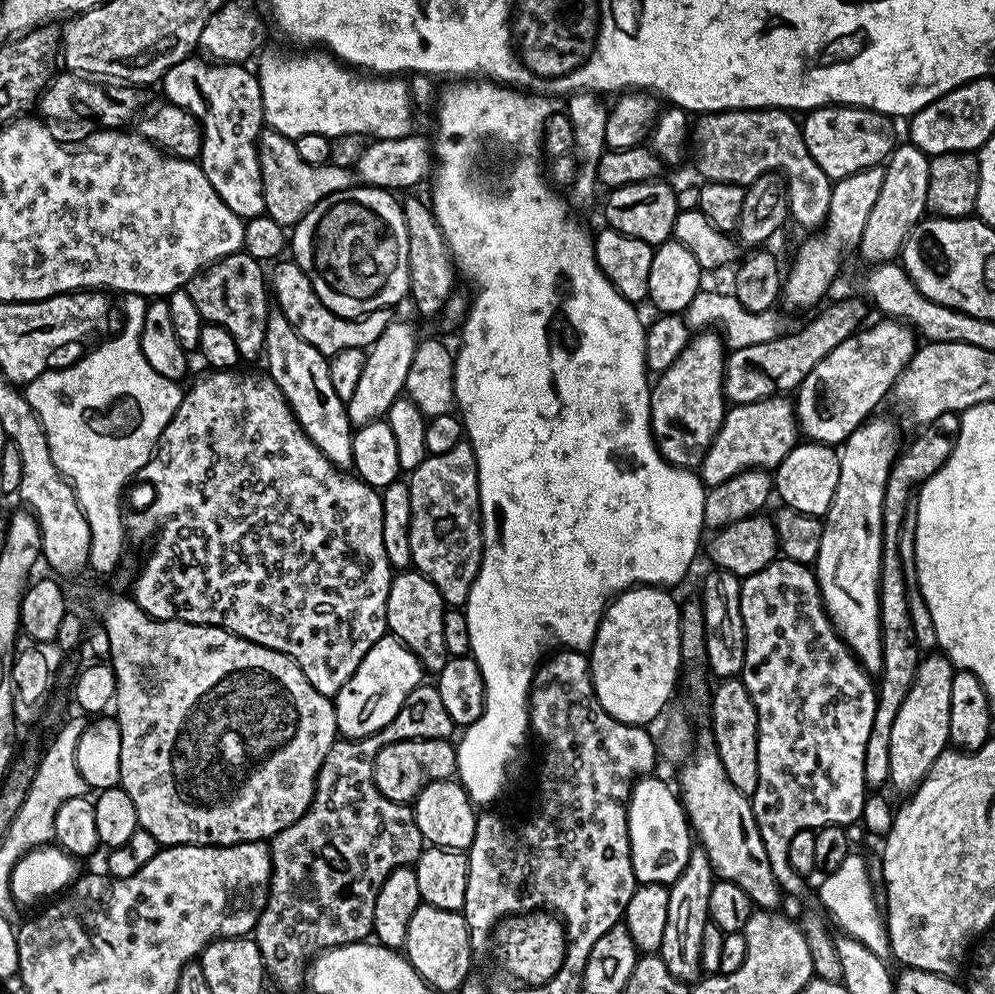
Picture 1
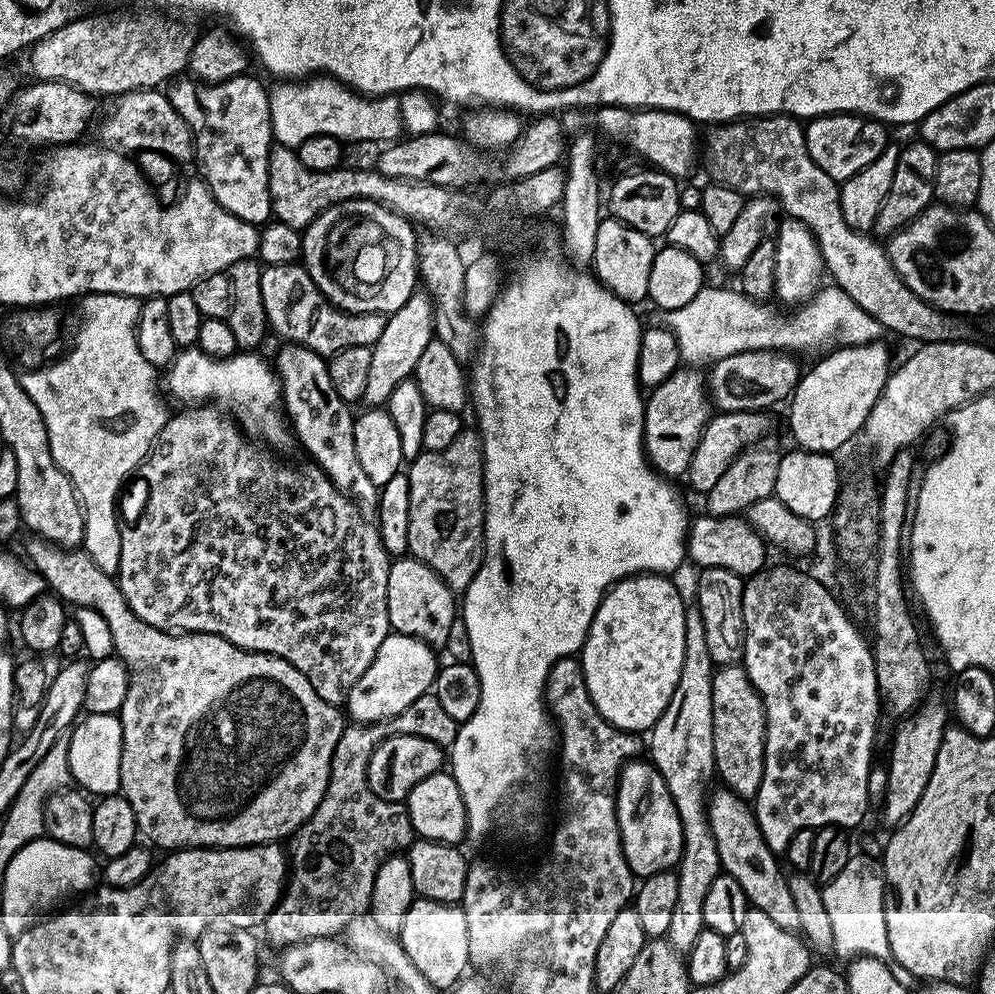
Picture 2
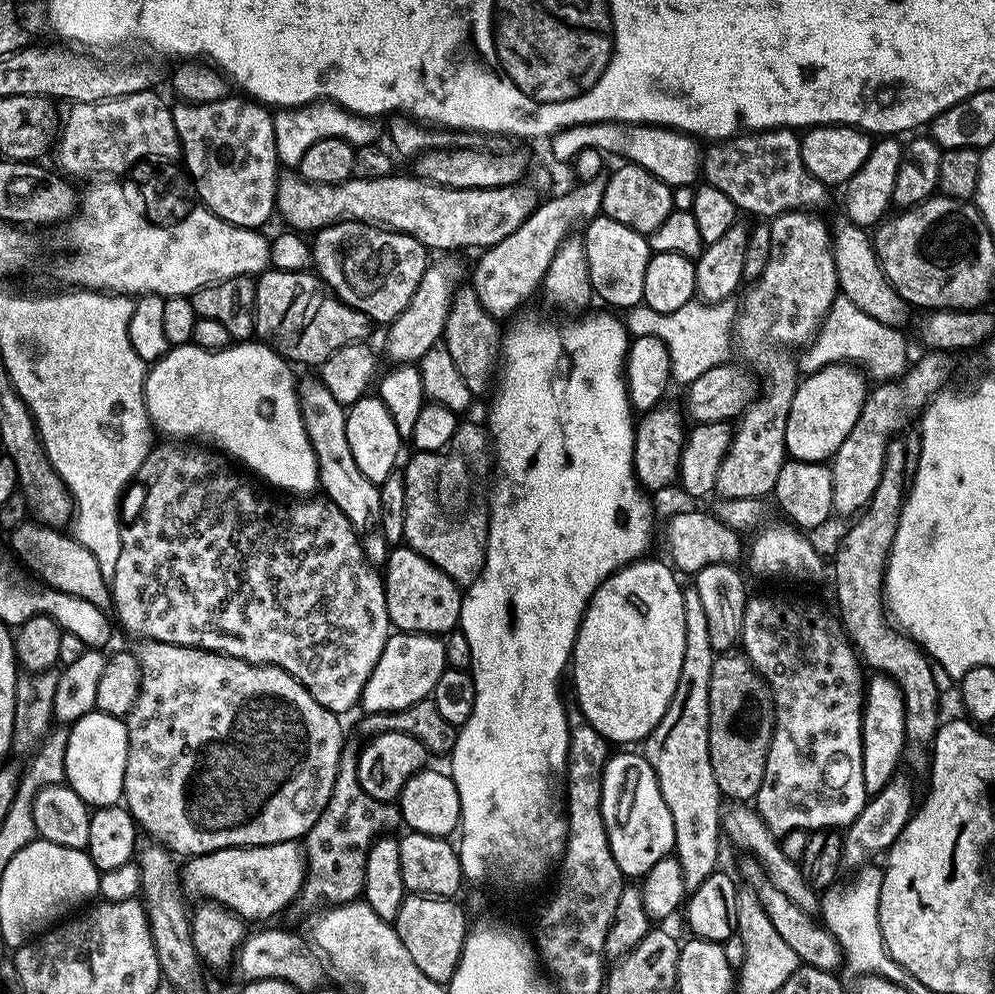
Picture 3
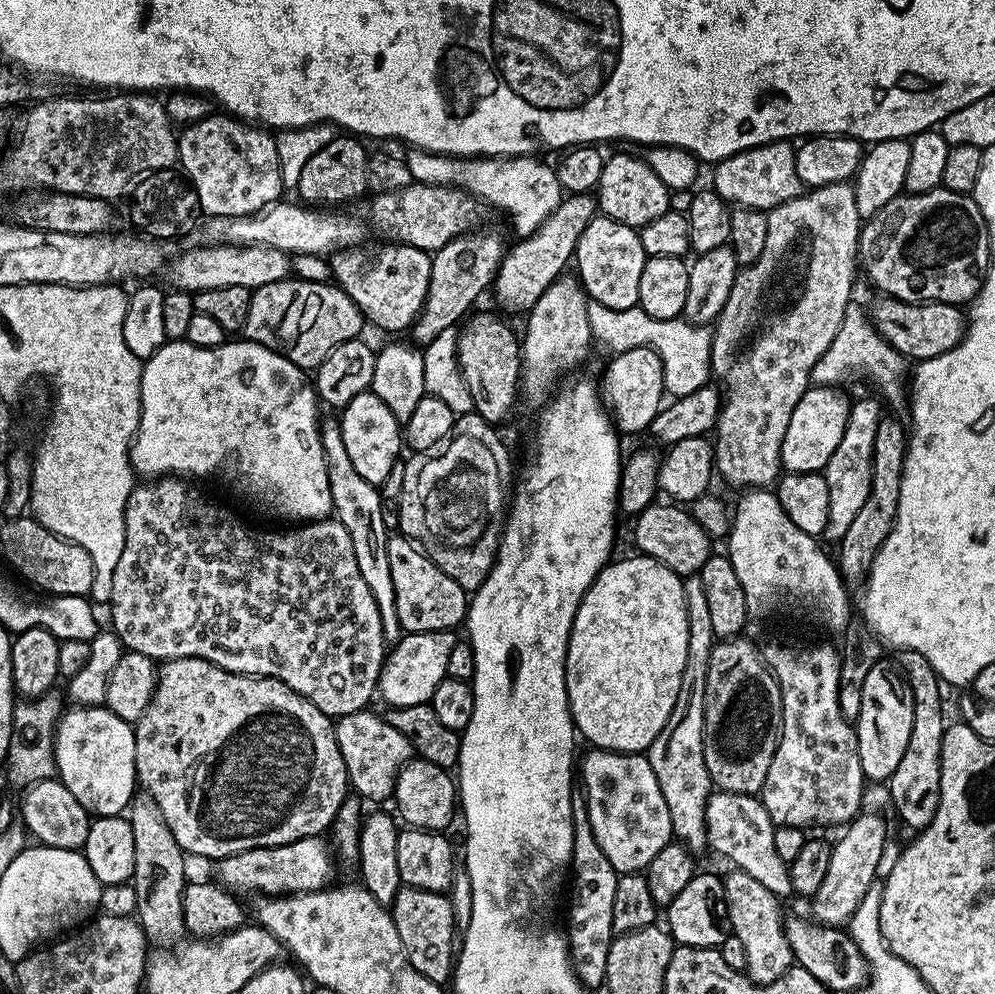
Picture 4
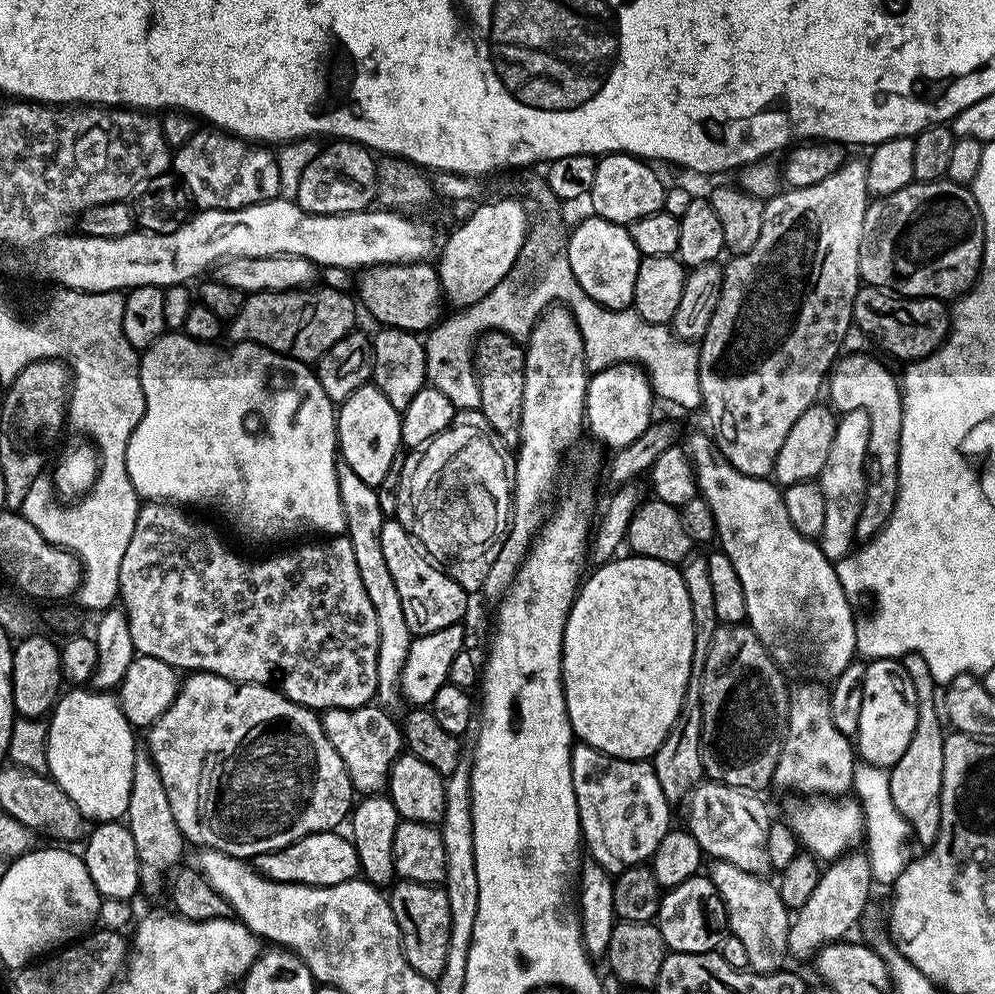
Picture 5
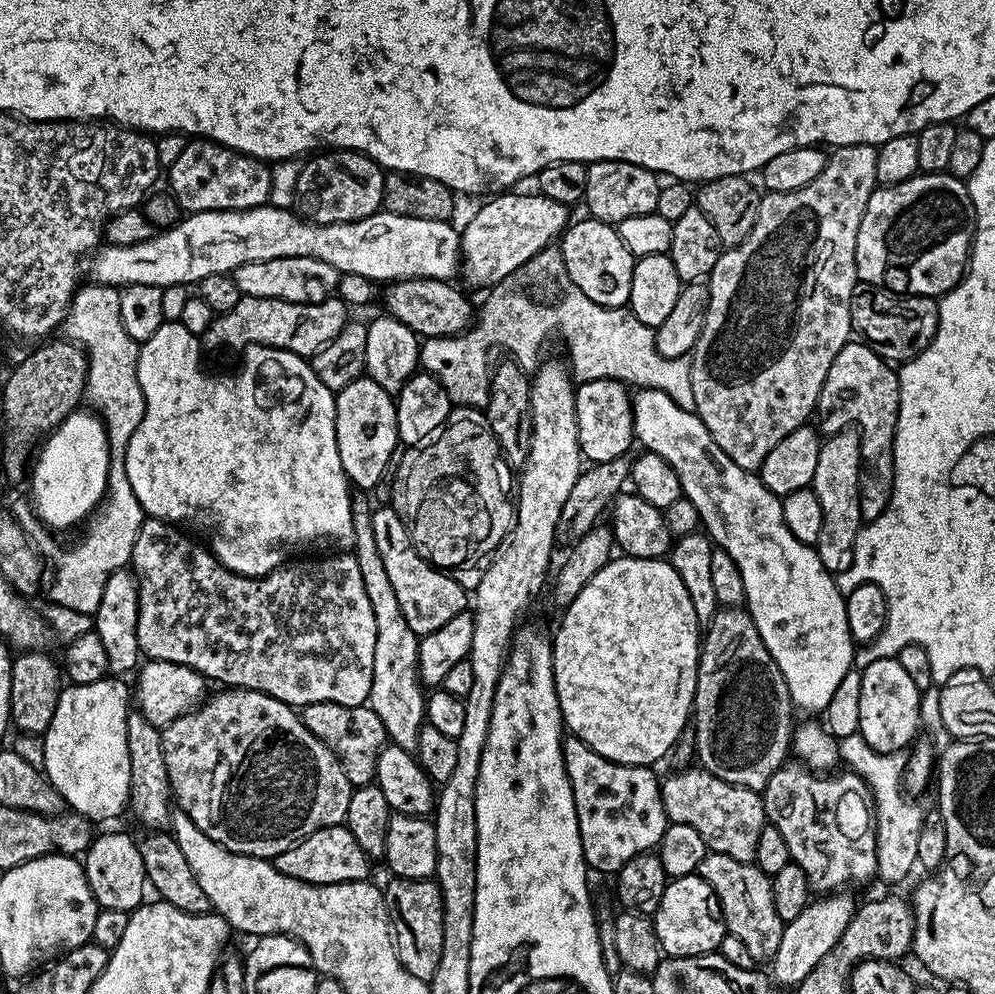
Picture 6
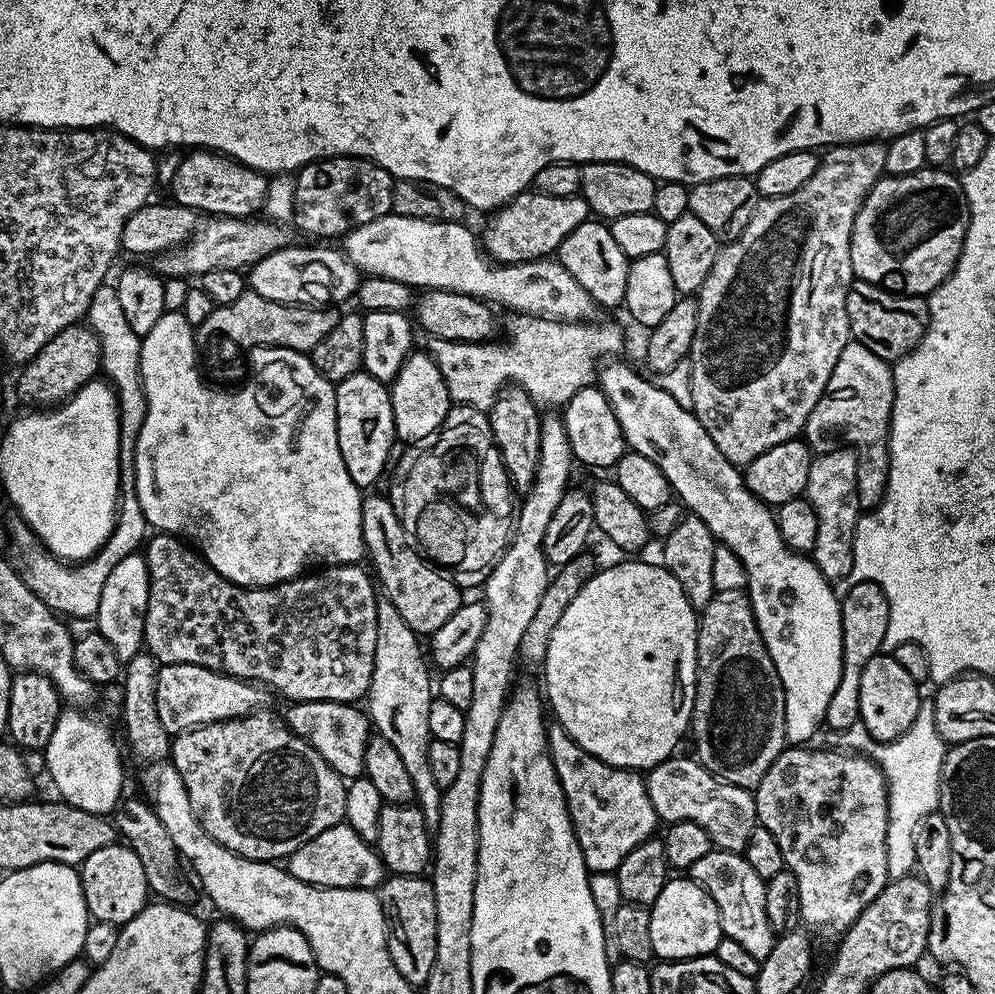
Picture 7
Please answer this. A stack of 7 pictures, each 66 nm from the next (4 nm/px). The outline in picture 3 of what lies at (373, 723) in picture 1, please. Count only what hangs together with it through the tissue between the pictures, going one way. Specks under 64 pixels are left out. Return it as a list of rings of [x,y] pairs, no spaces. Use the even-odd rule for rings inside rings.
[[[401,632],[389,635],[386,646],[366,682],[366,686],[360,695],[359,707],[368,714],[377,712],[397,712],[403,708],[414,706],[414,702],[427,700],[432,695],[438,678],[442,678],[445,670],[444,640],[440,636],[428,636],[424,632]]]

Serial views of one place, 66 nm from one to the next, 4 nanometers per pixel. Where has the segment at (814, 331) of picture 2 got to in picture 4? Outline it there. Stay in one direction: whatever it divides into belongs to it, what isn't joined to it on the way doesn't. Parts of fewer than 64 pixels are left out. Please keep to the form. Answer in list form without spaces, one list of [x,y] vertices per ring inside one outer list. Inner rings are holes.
[[[595,302],[588,305],[592,339],[597,345],[609,348],[615,354],[635,348],[653,348],[658,354],[664,390],[669,397],[694,394],[694,390],[705,387],[712,376],[712,328],[689,324],[683,318],[663,320],[650,318],[639,306],[626,310],[610,310]],[[848,307],[834,342],[816,364],[815,383],[820,386],[836,386],[841,383],[839,380],[846,379],[848,375],[869,376],[874,383],[880,384],[881,390],[890,399],[896,400],[904,388],[910,361],[901,352],[894,350],[894,346],[890,346],[886,338],[882,338],[879,330],[873,326],[869,313],[856,307]]]

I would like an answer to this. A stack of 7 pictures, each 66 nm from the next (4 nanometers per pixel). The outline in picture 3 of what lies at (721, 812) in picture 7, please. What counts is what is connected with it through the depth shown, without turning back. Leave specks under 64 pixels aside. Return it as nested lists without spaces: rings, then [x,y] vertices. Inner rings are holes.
[[[736,802],[731,805],[732,809],[725,811],[722,816],[722,832],[725,837],[728,836],[740,848],[745,848],[747,855],[755,860],[764,872],[768,875],[768,881],[774,886],[778,886],[778,890],[782,890],[782,894],[786,894],[786,898],[790,898],[790,902],[794,902],[794,906],[798,906],[804,912],[816,914],[820,912],[821,897],[818,895],[817,889],[811,888],[806,882],[806,878],[802,878],[802,870],[799,863],[790,858],[786,858],[786,854],[782,854],[780,849],[780,840],[776,833],[766,826],[766,822],[761,818],[755,807],[749,806],[744,802]]]

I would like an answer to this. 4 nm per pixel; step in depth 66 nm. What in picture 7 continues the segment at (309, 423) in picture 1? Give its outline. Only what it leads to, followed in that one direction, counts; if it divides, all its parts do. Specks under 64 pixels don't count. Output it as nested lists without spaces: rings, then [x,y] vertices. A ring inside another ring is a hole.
[[[377,599],[376,617],[378,630],[374,642],[374,670],[366,697],[366,715],[371,727],[386,738],[394,750],[398,750],[398,758],[402,758],[410,774],[410,782],[414,782],[415,803],[422,810],[429,829],[435,830],[440,818],[442,790],[434,778],[428,753],[433,740],[430,734],[430,706],[434,699],[434,680],[428,677],[429,665],[425,649],[424,652],[420,649],[421,637],[406,626],[406,618],[394,610],[388,599]]]

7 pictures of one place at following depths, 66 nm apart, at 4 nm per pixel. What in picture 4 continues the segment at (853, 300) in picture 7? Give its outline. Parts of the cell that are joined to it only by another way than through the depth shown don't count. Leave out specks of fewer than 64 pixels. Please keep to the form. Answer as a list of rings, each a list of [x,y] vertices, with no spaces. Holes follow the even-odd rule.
[[[881,295],[870,307],[870,319],[873,326],[909,361],[919,362],[938,358],[938,354],[946,354],[946,350],[954,350],[958,342],[962,342],[966,327],[966,312],[963,307],[942,302],[926,302],[925,304],[911,304],[905,300],[898,300],[895,296]]]

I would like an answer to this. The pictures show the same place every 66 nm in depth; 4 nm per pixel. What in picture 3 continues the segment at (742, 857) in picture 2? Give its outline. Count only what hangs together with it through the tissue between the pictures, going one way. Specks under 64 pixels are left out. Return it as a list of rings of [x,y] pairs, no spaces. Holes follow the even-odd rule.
[[[744,858],[740,864],[740,872],[744,875],[745,882],[748,883],[745,885],[755,892],[758,902],[764,908],[766,918],[770,918],[774,930],[778,930],[778,934],[785,940],[786,946],[790,946],[790,950],[794,950],[801,965],[817,968],[823,972],[836,972],[845,963],[843,949],[840,948],[839,942],[827,931],[823,923],[798,906],[794,906],[794,902],[790,902],[790,898],[786,898],[786,894],[782,894],[782,890],[778,890],[778,886],[774,886],[768,881],[768,875],[755,860]]]

